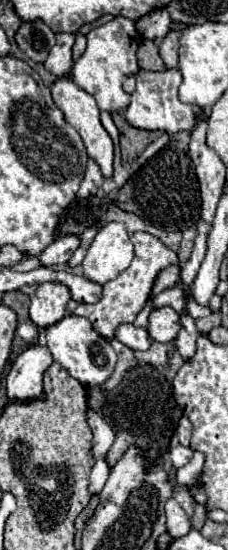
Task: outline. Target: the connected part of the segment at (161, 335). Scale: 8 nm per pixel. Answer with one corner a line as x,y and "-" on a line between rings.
170,307
154,309
150,313
150,323
148,323
148,333
154,341
158,343
170,343
180,331
180,315
174,313

